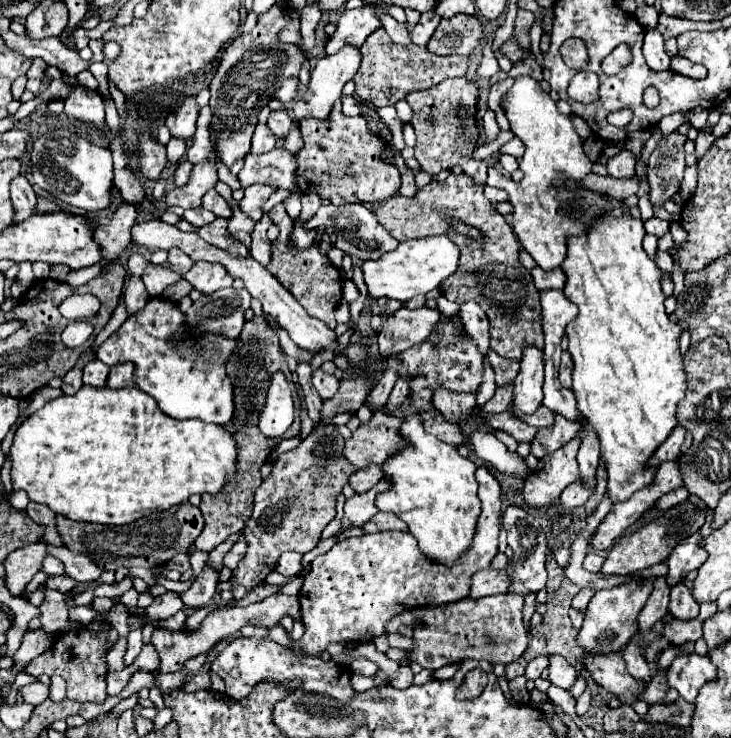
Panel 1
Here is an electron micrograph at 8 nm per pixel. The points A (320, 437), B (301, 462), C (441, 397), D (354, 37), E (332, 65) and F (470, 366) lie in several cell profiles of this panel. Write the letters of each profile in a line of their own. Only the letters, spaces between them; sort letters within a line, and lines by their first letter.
A B
C
D
E
F

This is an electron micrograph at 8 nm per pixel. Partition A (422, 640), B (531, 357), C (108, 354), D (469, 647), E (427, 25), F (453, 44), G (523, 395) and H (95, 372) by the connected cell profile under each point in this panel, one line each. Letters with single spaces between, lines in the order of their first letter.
A D
B G
C
E
F
H

